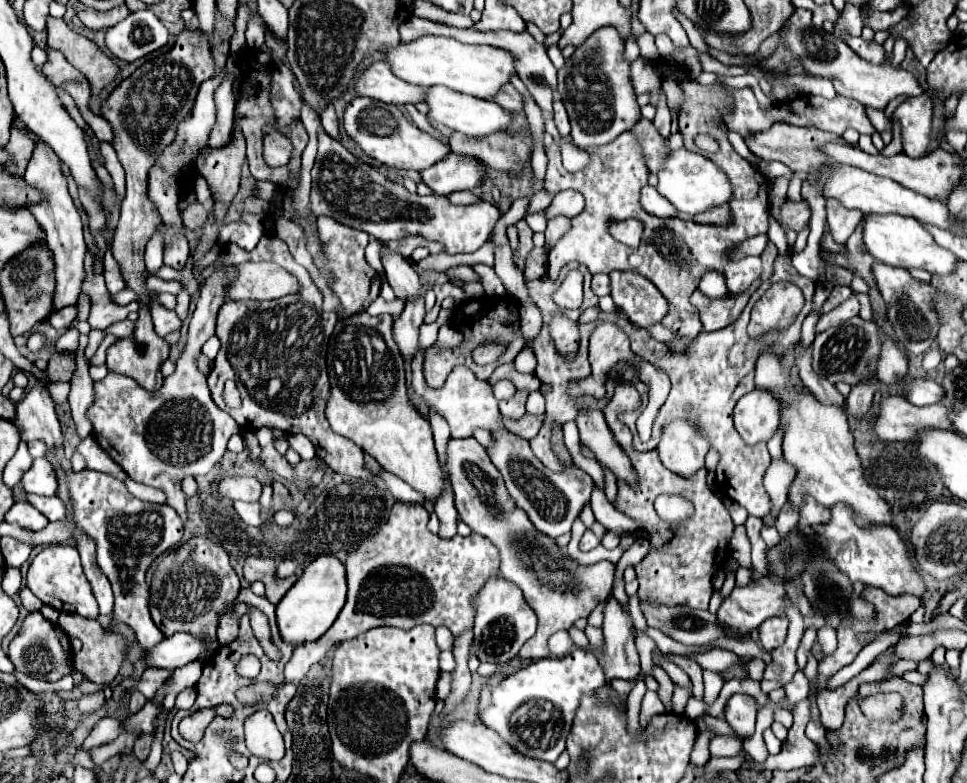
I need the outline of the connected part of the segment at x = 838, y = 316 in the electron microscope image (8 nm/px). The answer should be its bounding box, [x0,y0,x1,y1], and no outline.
[816,294,860,332]

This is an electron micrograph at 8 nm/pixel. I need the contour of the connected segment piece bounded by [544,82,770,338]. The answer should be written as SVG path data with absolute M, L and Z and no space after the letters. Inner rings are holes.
M694 82L694 86L682 84L680 88L686 94L684 112L678 118L678 132L684 137L684 148L702 152L728 176L728 182L732 186L732 198L728 202L730 212L732 212L732 222L724 226L696 224L696 222L684 222L680 218L658 218L658 216L644 212L640 208L638 194L640 194L640 188L648 185L650 172L642 158L642 150L636 138L630 136L628 132L620 134L614 142L606 146L588 148L586 152L592 156L592 162L588 168L576 174L570 174L568 170L564 170L562 160L560 160L558 142L554 142L552 146L546 148L548 172L546 172L544 188L552 194L566 190L566 188L574 188L584 194L586 208L578 216L572 218L572 228L550 250L548 274L552 280L556 280L560 268L568 262L584 264L590 270L590 274L598 274L598 272L610 274L612 270L634 270L646 276L650 282L654 282L656 288L668 298L670 314L662 320L662 324L672 328L676 334L684 338L694 338L702 330L702 326L698 318L698 308L690 302L690 296L698 288L698 282L706 270L722 272L726 276L726 286L730 294L742 294L762 274L760 258L744 256L740 260L734 260L728 254L732 254L734 248L740 246L744 240L760 232L768 232L768 226L770 226L768 186L770 184L754 166L750 166L742 156L736 154L730 140L721 130L721 126L725 125L724 112L732 110L732 98L722 90L721 84L700 86L698 82ZM700 104L704 104L704 110ZM698 134L710 134L720 144L718 152L710 154L698 148L694 142ZM628 218L636 218L644 224L642 242L638 248L624 248L624 244L614 240L610 234L610 222L628 220Z

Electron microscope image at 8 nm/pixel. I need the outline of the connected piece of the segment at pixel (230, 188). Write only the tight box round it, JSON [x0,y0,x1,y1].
[198,128,246,222]

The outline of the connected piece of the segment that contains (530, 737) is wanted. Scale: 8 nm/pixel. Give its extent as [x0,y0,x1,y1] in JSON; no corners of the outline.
[478,648,604,762]

